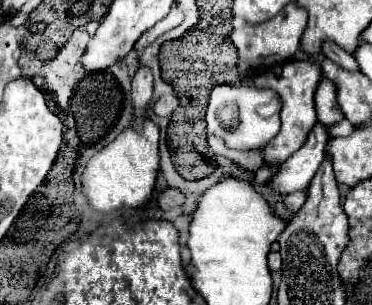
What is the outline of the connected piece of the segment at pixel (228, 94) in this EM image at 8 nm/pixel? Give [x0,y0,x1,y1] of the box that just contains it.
[207,86,281,150]

